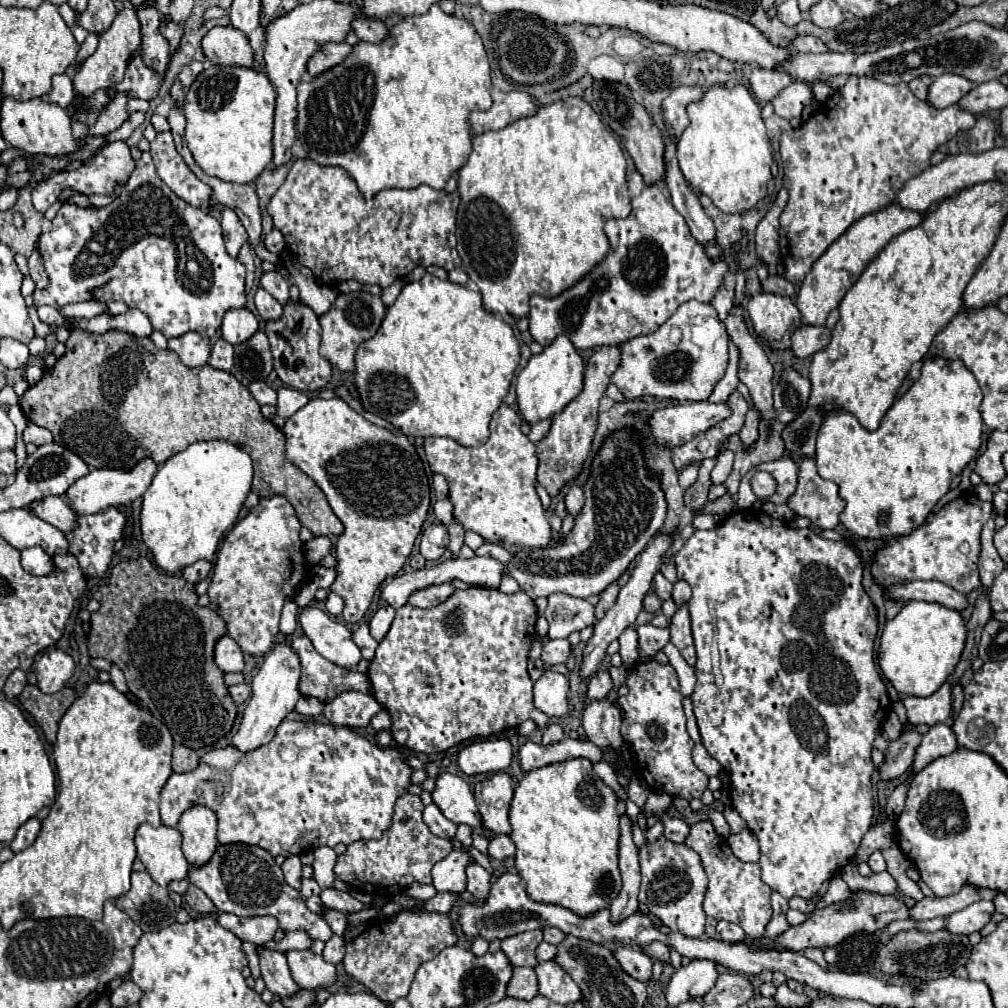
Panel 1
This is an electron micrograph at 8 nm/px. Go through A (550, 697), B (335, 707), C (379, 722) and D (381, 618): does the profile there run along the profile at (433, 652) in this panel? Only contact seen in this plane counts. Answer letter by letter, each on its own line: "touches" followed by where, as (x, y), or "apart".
A: touches (536, 707)
B: touches (376, 700)
C: touches (390, 717)
D: touches (389, 627)

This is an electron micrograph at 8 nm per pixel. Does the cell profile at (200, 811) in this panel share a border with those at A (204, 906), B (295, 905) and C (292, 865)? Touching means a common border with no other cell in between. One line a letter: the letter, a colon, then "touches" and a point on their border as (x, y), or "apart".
A: apart
B: touches (208, 860)
C: apart

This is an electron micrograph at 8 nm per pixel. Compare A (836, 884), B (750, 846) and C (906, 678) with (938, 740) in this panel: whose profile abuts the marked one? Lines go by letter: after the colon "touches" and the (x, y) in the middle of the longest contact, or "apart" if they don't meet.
A: apart
B: apart
C: apart

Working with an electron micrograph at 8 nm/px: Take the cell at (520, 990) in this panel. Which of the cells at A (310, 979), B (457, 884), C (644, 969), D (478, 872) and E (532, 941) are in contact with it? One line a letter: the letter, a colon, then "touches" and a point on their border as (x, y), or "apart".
A: apart
B: apart
C: apart
D: apart
E: touches (523, 966)

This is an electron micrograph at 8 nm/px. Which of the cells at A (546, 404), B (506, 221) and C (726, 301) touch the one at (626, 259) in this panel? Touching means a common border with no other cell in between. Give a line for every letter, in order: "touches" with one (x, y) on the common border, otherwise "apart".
A: touches (568, 339)
B: touches (592, 268)
C: touches (717, 292)

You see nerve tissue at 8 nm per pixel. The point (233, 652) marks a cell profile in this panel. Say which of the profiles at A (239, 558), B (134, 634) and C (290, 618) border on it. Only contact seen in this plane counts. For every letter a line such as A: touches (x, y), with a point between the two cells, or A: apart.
A: touches (236, 643)
B: touches (212, 654)
C: apart

